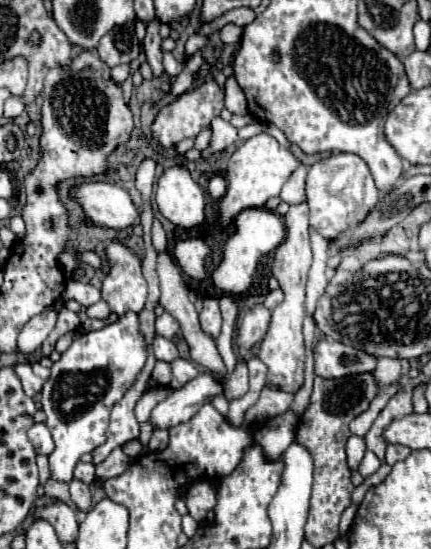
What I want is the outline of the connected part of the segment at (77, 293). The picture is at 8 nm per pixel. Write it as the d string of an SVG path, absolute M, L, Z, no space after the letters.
M69 279L67 287L63 291L63 301L69 301L69 299L75 299L83 307L89 307L89 305L93 305L93 303L97 303L101 299L101 293L99 293L99 289L95 289L89 283Z

